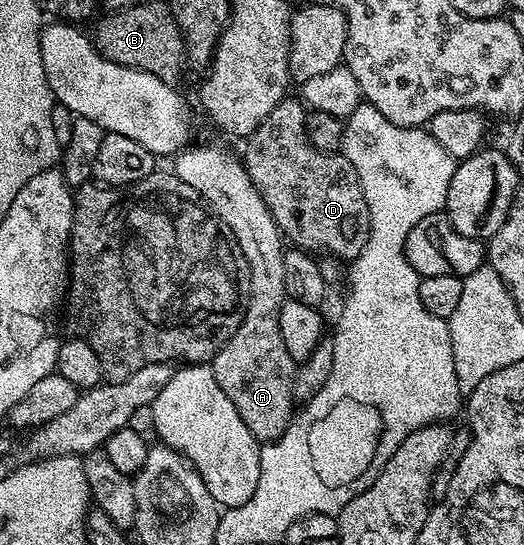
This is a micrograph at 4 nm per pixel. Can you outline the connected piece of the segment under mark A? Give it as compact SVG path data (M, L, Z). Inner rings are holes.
M188 145L174 156L174 175L189 189L193 189L199 198L214 211L215 216L221 220L233 233L245 261L249 265L249 297L245 317L241 325L237 325L237 333L229 337L229 341L216 353L209 366L213 377L217 377L217 385L225 389L225 397L233 401L233 409L241 413L241 421L249 425L249 433L259 440L260 444L273 443L277 437L285 433L293 418L293 377L297 360L289 357L289 349L285 349L285 341L281 341L281 305L287 299L285 289L285 236L273 221L265 201L259 196L259 191L251 183L247 175L247 168L238 158L235 159L223 147L194 147Z

